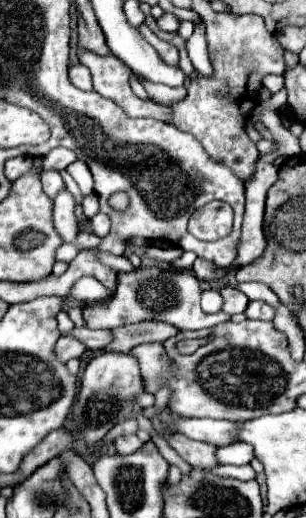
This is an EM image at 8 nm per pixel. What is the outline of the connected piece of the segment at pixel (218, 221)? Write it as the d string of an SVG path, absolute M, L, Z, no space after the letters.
M214 200L192 213L188 231L202 241L215 241L227 236L233 225L233 211L223 201Z

